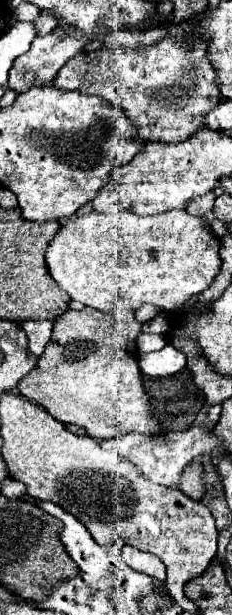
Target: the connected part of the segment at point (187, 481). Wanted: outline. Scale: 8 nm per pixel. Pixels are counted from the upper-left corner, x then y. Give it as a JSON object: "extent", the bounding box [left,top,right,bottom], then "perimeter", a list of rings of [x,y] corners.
{"extent":[180,460,204,500],"perimeter":[[[200,460],[190,462],[188,468],[184,470],[184,474],[180,478],[180,490],[194,500],[204,496],[204,468],[202,468]]]}

